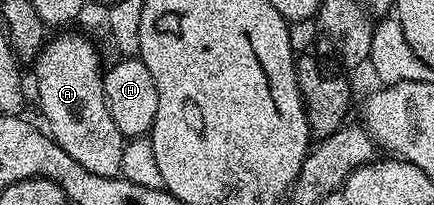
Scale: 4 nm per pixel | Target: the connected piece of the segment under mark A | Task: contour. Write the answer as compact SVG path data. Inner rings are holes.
M60 32L56 39L45 41L43 50L40 51L34 63L36 69L36 94L40 97L40 110L44 113L44 118L48 121L46 125L47 133L50 137L62 147L63 150L70 156L74 156L74 160L78 160L78 164L82 164L82 168L86 168L86 172L92 172L94 176L114 178L120 174L122 168L122 156L124 155L124 148L126 139L122 132L118 132L118 128L114 124L114 118L110 116L108 105L104 99L104 71L105 67L100 66L100 54L96 51L96 46L88 38L83 38L80 34L64 34L68 32Z

